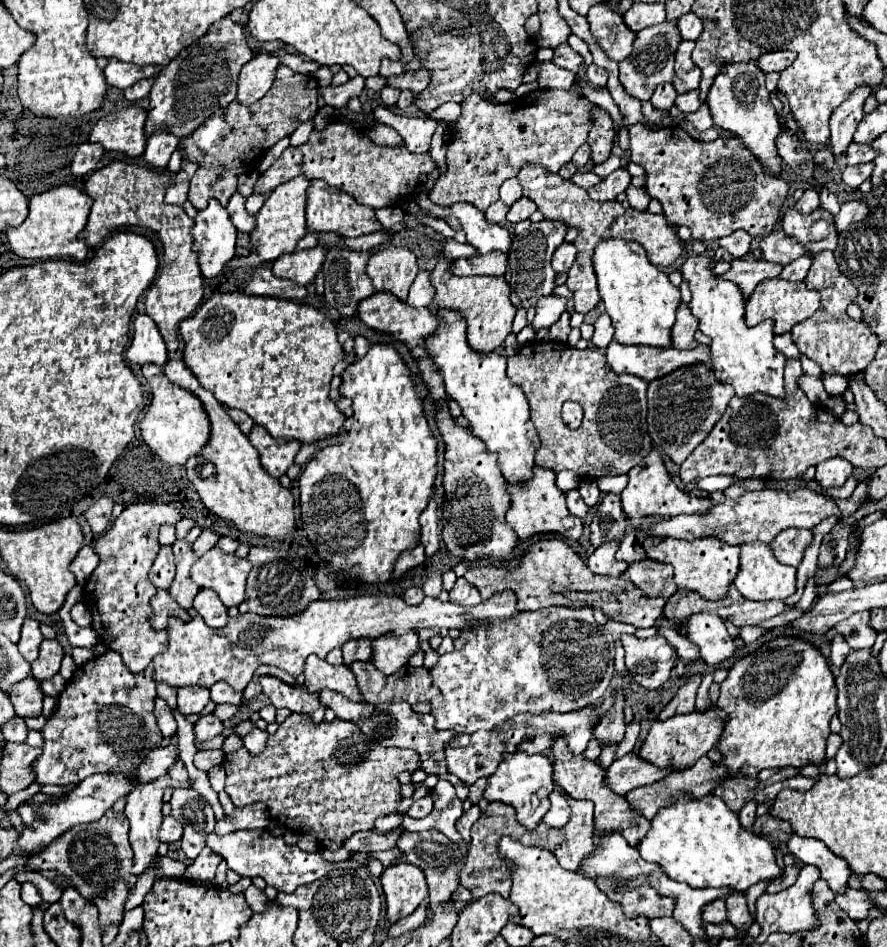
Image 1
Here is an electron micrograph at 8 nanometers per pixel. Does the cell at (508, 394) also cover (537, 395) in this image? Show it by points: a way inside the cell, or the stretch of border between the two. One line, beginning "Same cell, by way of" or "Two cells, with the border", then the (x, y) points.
Two cells, with the border (507, 358), (508, 377), (513, 384), (518, 385), (524, 391), (530, 406), (532, 423), (540, 436), (541, 445), (535, 456), (535, 466)

